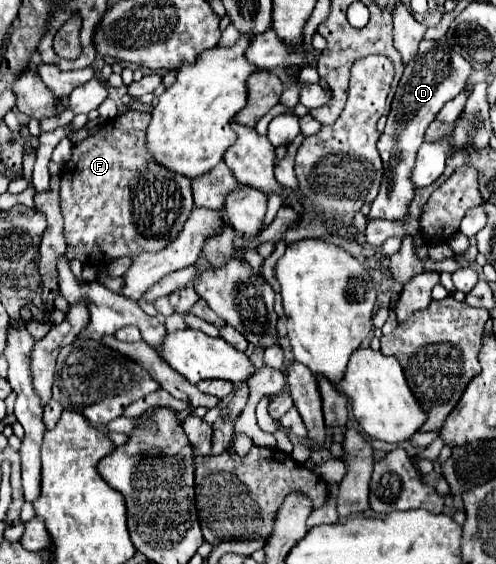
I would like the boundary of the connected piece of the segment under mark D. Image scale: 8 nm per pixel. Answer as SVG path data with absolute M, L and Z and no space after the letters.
M421 41L419 53L407 65L399 81L395 99L391 103L391 113L387 117L385 133L377 141L377 149L381 153L385 171L383 171L383 181L379 189L381 193L373 201L367 221L403 219L407 215L407 207L415 195L413 183L409 179L411 167L415 165L415 155L423 143L425 129L437 117L441 107L461 93L469 73L471 73L471 63L455 51L445 51L443 41Z

